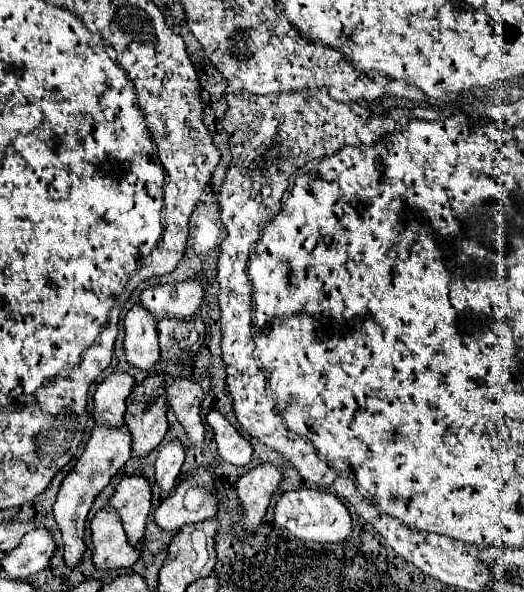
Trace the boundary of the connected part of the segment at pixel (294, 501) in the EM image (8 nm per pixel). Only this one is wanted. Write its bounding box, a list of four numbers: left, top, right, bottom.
[274,489,352,543]

